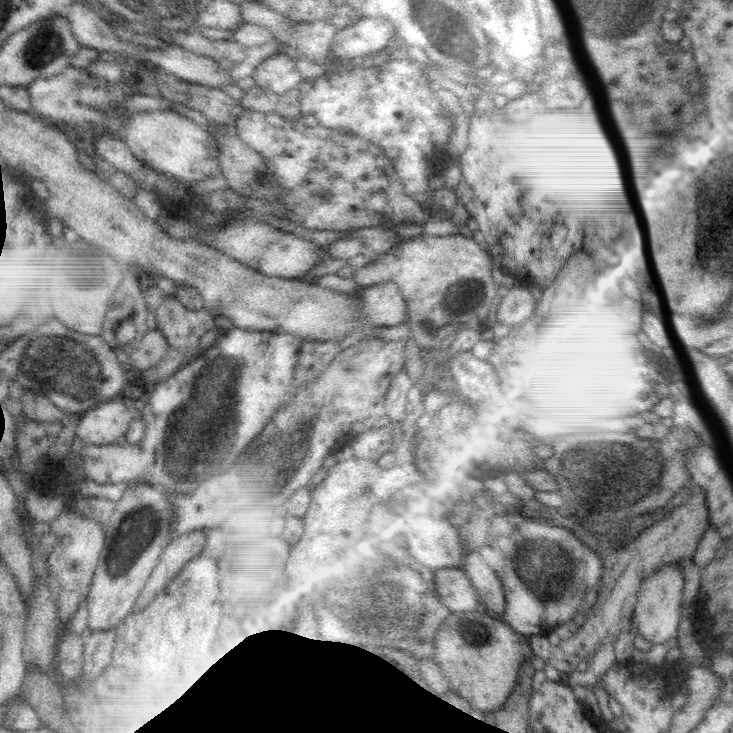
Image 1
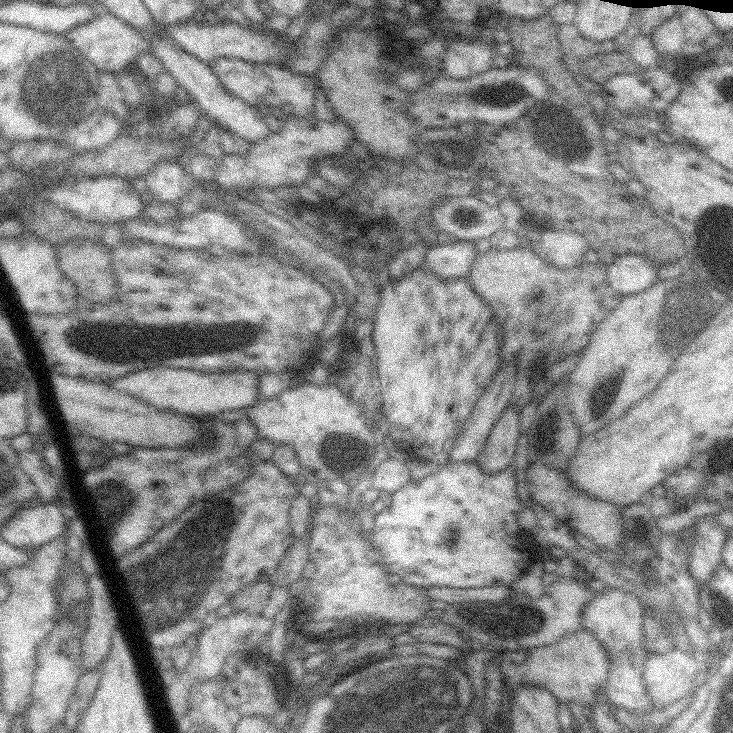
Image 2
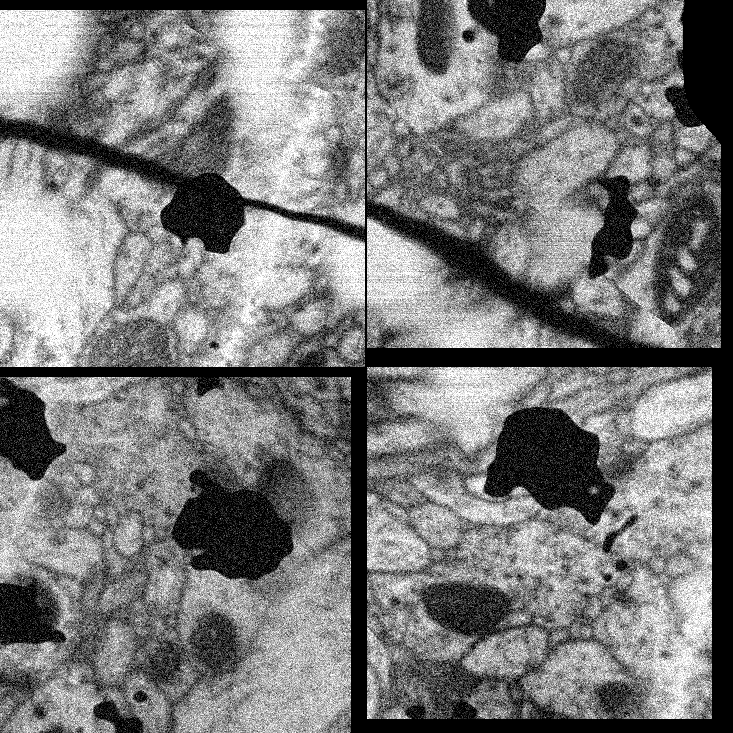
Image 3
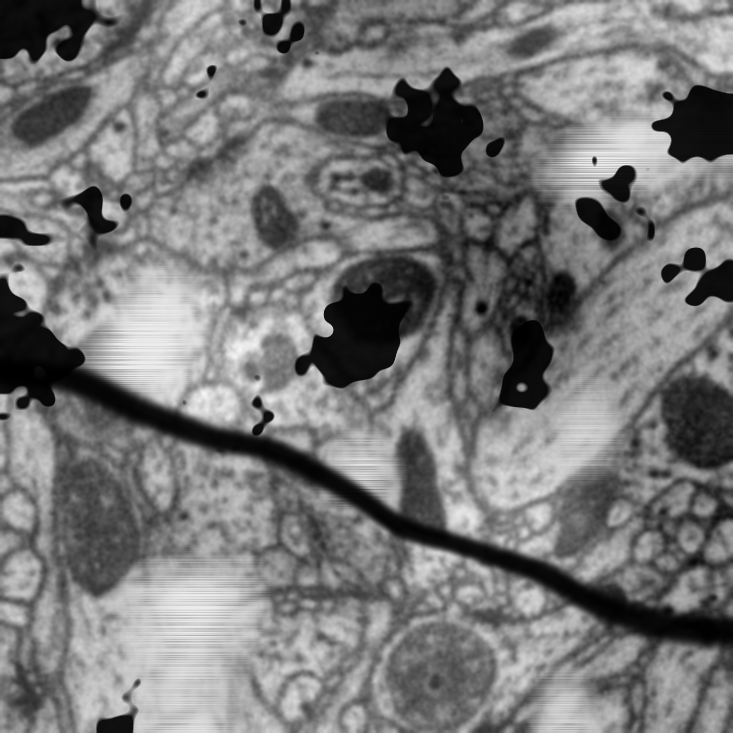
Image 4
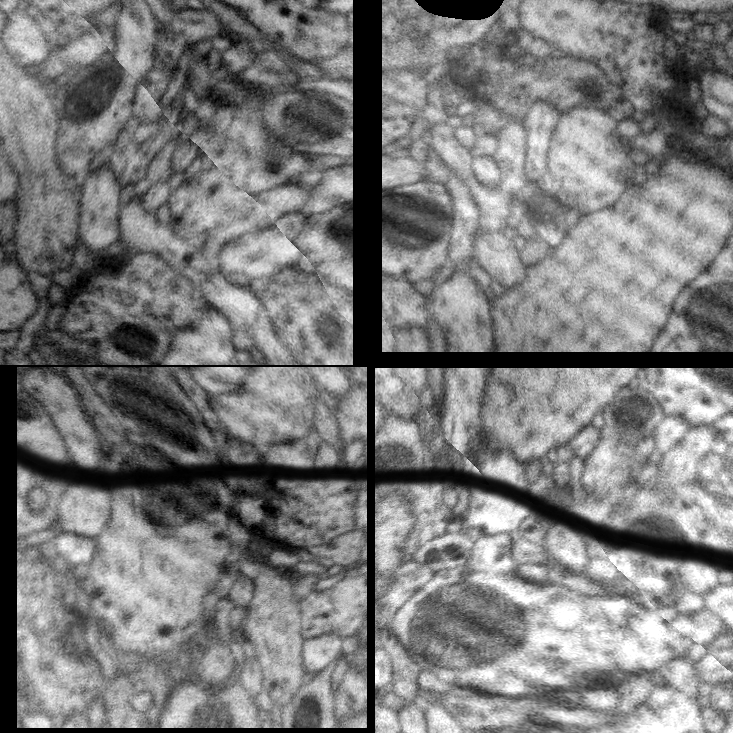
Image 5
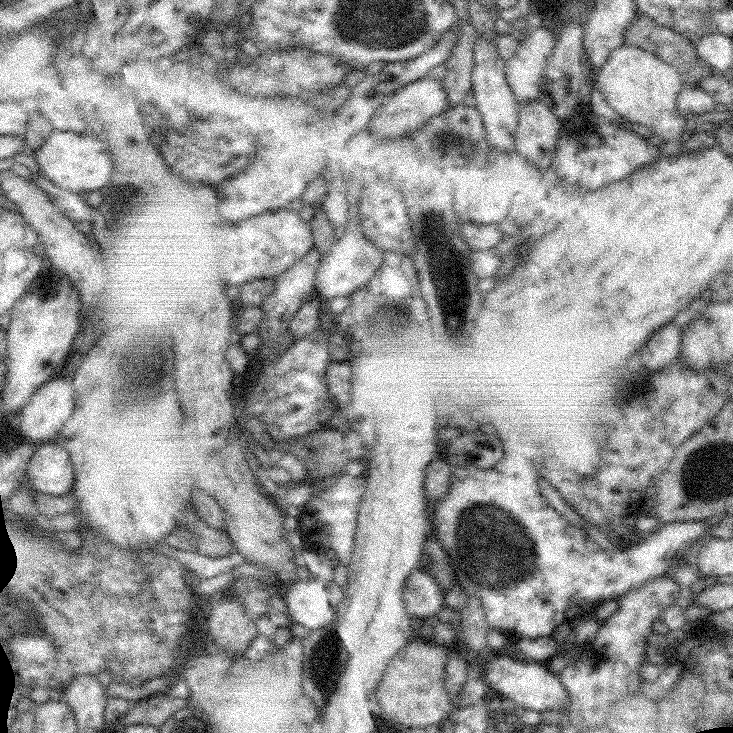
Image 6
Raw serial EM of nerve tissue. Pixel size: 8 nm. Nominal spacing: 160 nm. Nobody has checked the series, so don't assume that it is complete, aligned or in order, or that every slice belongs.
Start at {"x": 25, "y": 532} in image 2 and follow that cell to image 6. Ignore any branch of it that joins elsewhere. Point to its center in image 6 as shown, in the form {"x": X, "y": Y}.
{"x": 51, "y": 471}

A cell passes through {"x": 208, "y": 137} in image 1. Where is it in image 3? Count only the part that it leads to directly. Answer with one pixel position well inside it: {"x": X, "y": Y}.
{"x": 373, "y": 537}

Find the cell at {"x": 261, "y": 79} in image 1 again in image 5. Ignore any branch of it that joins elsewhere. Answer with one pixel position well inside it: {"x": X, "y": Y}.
{"x": 136, "y": 31}

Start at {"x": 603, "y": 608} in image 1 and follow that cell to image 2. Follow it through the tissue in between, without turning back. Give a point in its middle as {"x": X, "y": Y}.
{"x": 568, "y": 672}

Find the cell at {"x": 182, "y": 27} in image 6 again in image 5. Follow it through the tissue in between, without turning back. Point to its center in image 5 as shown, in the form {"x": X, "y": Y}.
{"x": 134, "y": 151}

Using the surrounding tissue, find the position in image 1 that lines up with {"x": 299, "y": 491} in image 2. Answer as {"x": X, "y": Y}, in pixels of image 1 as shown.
{"x": 402, "y": 336}

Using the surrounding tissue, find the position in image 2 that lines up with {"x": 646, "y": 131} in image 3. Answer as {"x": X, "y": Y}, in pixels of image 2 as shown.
{"x": 689, "y": 613}

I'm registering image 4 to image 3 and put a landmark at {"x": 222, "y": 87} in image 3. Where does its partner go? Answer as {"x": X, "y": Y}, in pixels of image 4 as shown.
{"x": 198, "y": 468}

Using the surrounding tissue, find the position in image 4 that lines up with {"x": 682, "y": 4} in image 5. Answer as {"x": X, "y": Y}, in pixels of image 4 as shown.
{"x": 713, "y": 59}

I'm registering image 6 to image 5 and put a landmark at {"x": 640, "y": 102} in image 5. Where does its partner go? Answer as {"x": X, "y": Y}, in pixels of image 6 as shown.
{"x": 705, "y": 64}

